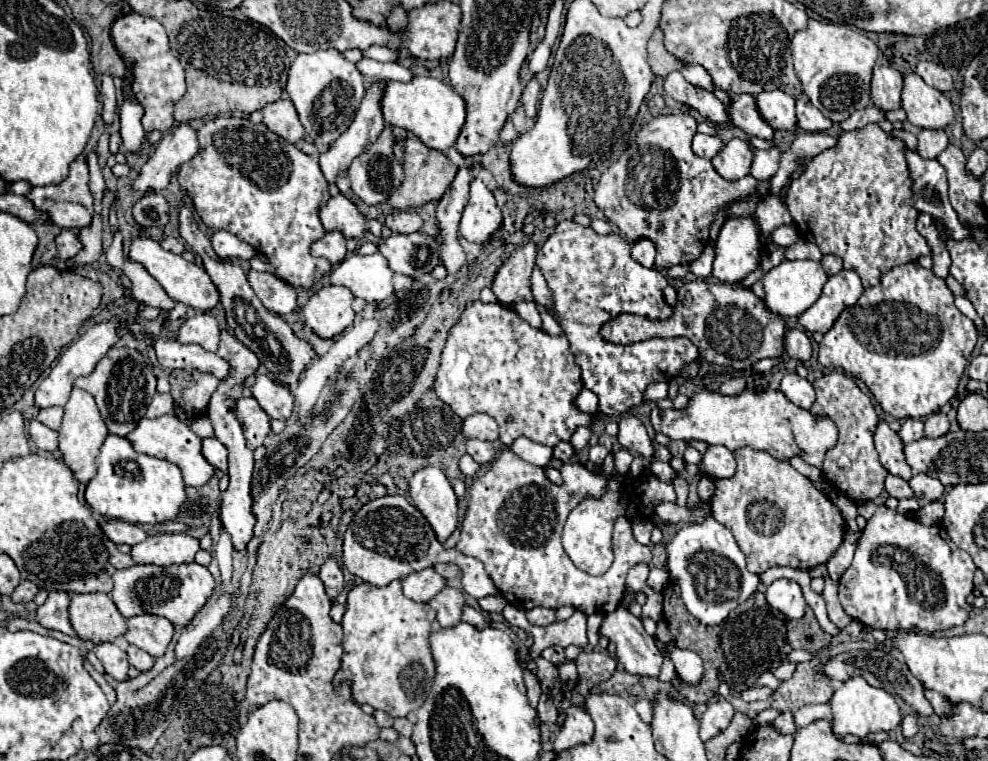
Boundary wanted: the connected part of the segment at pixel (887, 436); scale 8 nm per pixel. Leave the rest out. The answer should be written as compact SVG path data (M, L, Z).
M879 420L875 430L875 448L879 452L881 464L895 476L905 480L911 478L911 468L903 456L903 442L899 440L897 432L893 432L885 420Z

